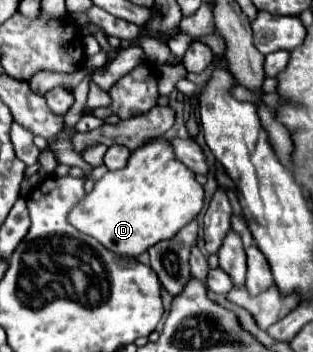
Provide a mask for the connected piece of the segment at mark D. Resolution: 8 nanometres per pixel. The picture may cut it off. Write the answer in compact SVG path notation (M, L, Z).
M155 139L145 143L141 149L133 151L129 157L127 167L121 171L107 171L93 187L91 193L87 193L69 213L69 223L79 229L81 233L95 237L101 245L105 245L109 251L121 255L121 257L139 257L149 247L153 247L159 241L167 241L173 237L181 227L185 227L191 219L197 217L197 213L203 207L203 187L195 181L195 173L185 169L173 155L173 149L167 141Z

